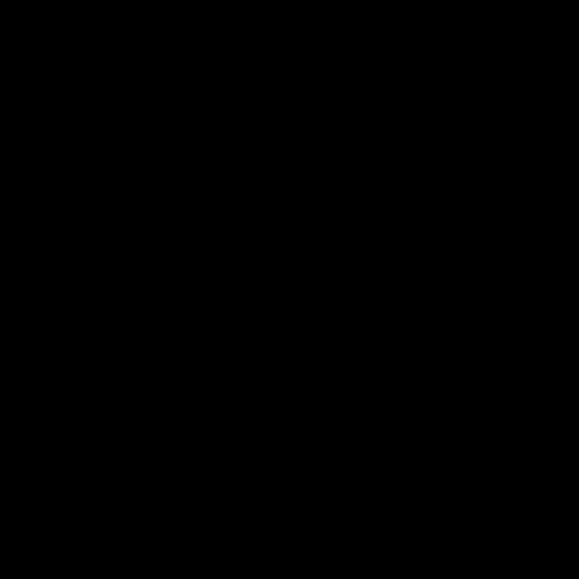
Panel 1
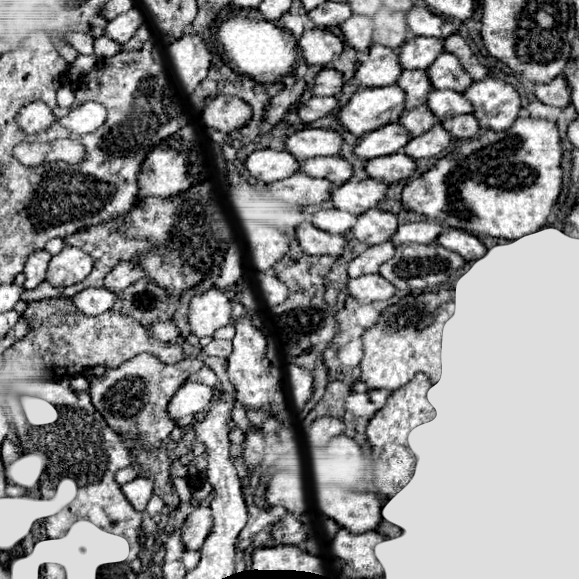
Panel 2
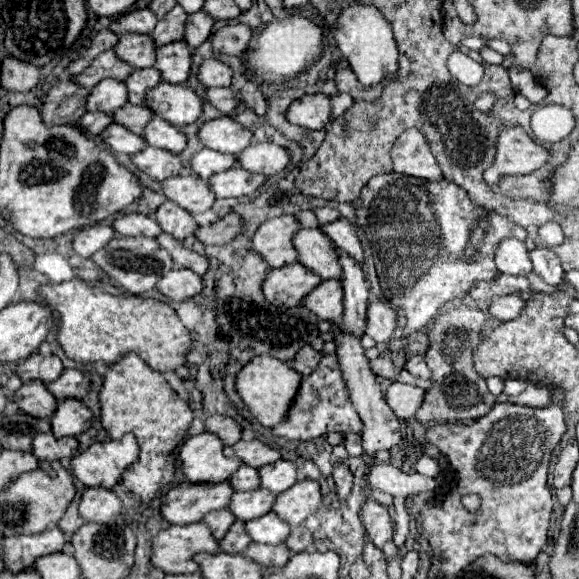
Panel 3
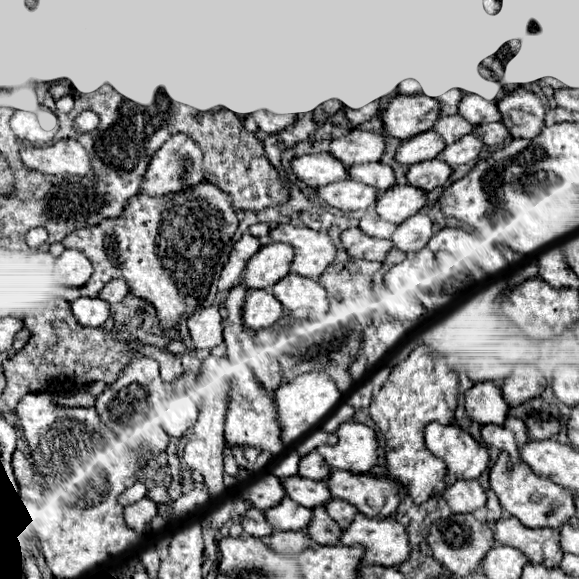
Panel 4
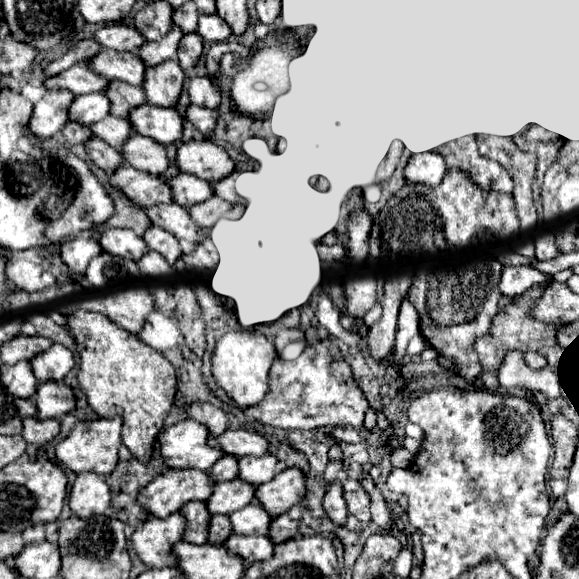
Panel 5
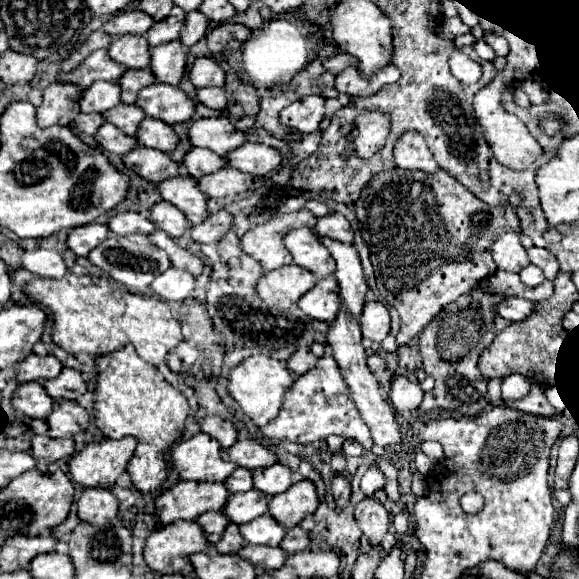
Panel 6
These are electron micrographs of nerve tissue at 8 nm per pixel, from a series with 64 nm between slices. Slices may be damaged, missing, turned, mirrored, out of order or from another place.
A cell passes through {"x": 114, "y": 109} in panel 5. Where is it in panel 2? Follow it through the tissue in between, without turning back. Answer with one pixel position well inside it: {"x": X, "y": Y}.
{"x": 415, "y": 82}

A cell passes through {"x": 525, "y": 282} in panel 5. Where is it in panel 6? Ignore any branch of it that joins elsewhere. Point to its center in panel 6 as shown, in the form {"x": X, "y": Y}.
{"x": 515, "y": 310}

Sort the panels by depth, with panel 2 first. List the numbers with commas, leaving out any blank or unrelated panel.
2, 4, 3, 6, 5

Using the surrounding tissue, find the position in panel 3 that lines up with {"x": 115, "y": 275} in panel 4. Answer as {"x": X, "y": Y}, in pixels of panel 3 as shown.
{"x": 474, "y": 269}

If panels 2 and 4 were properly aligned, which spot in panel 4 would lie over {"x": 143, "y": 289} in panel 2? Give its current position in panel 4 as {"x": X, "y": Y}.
{"x": 141, "y": 300}

